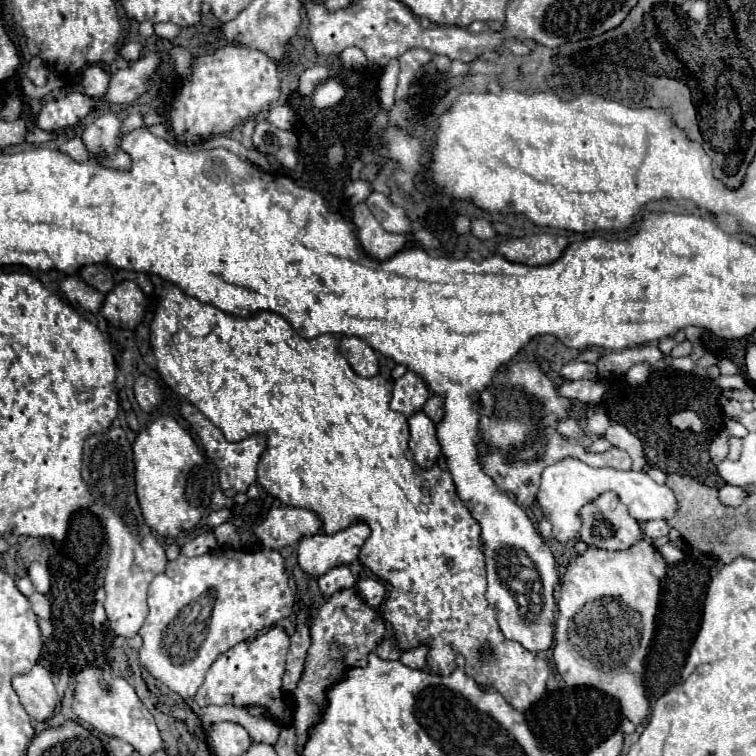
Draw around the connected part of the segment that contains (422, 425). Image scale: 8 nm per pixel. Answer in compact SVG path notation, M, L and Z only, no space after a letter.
M415 412L413 416L407 418L407 422L411 432L409 446L413 458L421 468L429 468L433 460L441 454L441 448L437 446L437 438L435 438L435 424L423 412Z

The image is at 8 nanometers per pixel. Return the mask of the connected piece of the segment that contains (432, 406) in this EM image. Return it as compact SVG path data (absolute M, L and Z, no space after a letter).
M431 396L427 402L425 402L425 406L423 406L423 412L433 420L433 422L439 422L441 418L443 418L443 410L441 410L441 406L443 406L443 398L441 396Z

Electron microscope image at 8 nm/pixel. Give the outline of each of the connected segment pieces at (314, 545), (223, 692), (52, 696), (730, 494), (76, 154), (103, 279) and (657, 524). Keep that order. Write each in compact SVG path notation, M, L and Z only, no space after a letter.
M355 522L347 530L341 530L333 536L325 534L305 536L299 540L297 546L299 568L307 576L317 580L327 570L357 560L359 548L367 540L367 536L369 536L369 526L363 522Z
M275 626L269 632L261 634L251 642L241 642L221 654L213 666L209 668L203 686L199 688L195 702L215 704L215 706L261 706L267 714L281 726L289 726L293 722L295 700L291 694L283 692L283 672L285 672L285 656L289 652L289 634L285 628Z
M37 662L29 672L13 676L11 684L25 712L31 718L45 722L47 718L53 716L53 708L57 704L57 692L55 692L55 686L51 682L51 674L47 668L43 668Z
M725 484L722 488L719 489L719 500L721 503L728 507L738 507L741 505L741 496L743 490L741 487Z
M75 136L75 138L71 138L71 140L67 140L65 144L61 144L61 148L59 148L61 152L65 152L65 154L69 154L73 160L77 160L77 162L85 162L91 154L89 154L89 150L85 148L85 144L83 144L83 140L79 138L79 136Z
M85 266L79 274L91 288L95 288L101 294L109 294L115 288L109 266Z
M653 520L643 524L643 532L647 538L661 538L669 534L669 524L665 520Z

